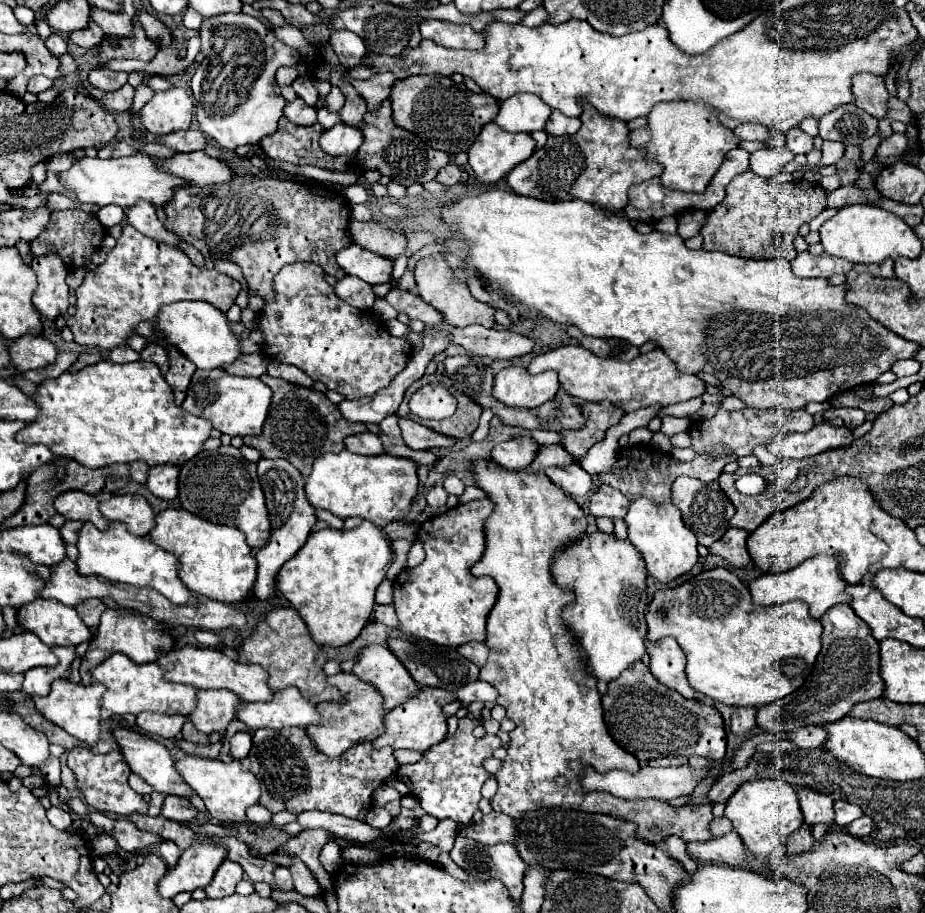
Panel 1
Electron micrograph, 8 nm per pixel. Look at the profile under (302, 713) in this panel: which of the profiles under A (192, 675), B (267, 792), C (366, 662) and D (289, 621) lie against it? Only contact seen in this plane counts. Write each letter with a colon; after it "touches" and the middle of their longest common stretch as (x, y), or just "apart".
A: touches (259, 701)
B: touches (280, 728)
C: apart
D: touches (298, 691)

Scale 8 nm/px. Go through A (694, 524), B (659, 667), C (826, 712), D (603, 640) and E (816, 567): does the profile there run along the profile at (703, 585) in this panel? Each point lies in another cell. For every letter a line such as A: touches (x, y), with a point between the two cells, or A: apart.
A: apart
B: touches (683, 654)
C: touches (807, 677)
D: touches (645, 621)
E: touches (781, 603)

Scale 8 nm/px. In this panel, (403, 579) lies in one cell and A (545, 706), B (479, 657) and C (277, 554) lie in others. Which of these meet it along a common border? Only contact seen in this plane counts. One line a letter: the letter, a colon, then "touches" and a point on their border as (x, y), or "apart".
A: touches (486, 576)
B: touches (470, 641)
C: apart

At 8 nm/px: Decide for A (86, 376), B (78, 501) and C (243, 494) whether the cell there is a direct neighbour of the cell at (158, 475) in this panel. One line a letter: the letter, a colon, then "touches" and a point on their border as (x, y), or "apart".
A: touches (165, 464)
B: apart
C: touches (177, 481)

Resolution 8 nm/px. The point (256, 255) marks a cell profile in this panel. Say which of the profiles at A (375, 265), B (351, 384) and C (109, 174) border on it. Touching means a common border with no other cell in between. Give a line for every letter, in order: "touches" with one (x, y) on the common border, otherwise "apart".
A: touches (335, 259)
B: touches (288, 264)
C: touches (172, 193)

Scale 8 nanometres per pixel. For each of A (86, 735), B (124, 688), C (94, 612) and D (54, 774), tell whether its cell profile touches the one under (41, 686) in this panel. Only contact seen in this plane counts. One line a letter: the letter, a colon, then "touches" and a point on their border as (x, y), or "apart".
A: touches (50, 688)
B: apart
C: apart
D: apart

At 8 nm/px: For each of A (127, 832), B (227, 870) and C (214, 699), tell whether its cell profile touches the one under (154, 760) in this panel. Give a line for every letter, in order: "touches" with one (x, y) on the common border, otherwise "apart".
A: apart
B: apart
C: apart

